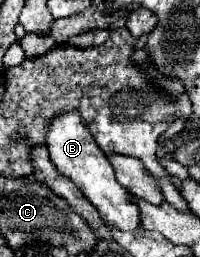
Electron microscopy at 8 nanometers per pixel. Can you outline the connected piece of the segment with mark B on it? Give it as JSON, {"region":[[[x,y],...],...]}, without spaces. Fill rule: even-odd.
{"region":[[[76,111],[60,113],[50,119],[48,131],[46,131],[46,147],[50,151],[50,161],[56,165],[56,169],[76,183],[76,187],[88,197],[88,201],[108,221],[108,225],[112,225],[120,231],[140,231],[142,229],[140,217],[138,217],[138,207],[134,203],[130,203],[132,195],[116,181],[114,169],[108,163],[108,157],[96,145],[92,133],[88,129],[84,129],[80,115]]]}

